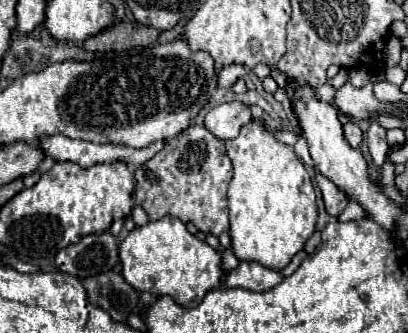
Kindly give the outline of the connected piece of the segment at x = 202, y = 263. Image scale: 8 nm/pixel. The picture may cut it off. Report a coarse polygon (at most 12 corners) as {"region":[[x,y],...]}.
{"region":[[174,216],[120,242],[130,286],[196,308],[220,250]]}

